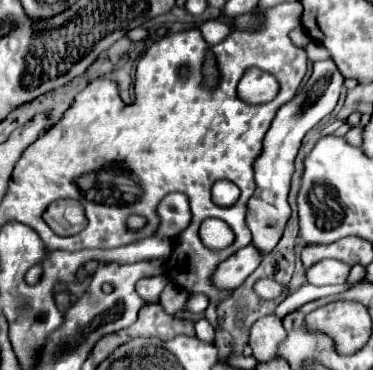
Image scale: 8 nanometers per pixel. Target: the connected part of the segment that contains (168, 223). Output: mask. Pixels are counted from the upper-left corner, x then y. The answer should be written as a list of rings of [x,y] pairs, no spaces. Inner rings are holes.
[[[167,194],[157,206],[157,214],[159,214],[159,228],[155,236],[165,240],[175,240],[175,236],[187,228],[187,222],[191,218],[189,204],[183,194]]]

